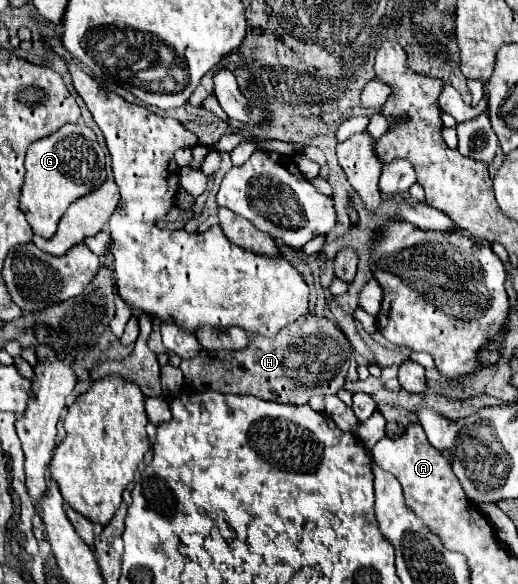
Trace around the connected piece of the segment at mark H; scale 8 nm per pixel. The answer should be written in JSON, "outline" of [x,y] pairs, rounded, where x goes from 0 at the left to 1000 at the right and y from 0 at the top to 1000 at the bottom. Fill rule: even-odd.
{"outline":[[[595,534],[579,541],[571,551],[544,562],[544,568],[537,568],[529,579],[514,579],[502,572],[479,572],[479,579],[483,586],[467,599],[452,599],[452,603],[429,599],[417,603],[417,610],[402,610],[402,603],[413,599],[394,599],[367,616],[351,616],[347,634],[355,637],[355,651],[382,671],[417,668],[429,675],[486,675],[494,682],[525,685],[537,692],[591,692],[606,675],[610,678],[649,675],[668,651],[672,623],[680,613],[680,592],[664,575],[664,568],[625,541],[610,541],[606,534]]]}

